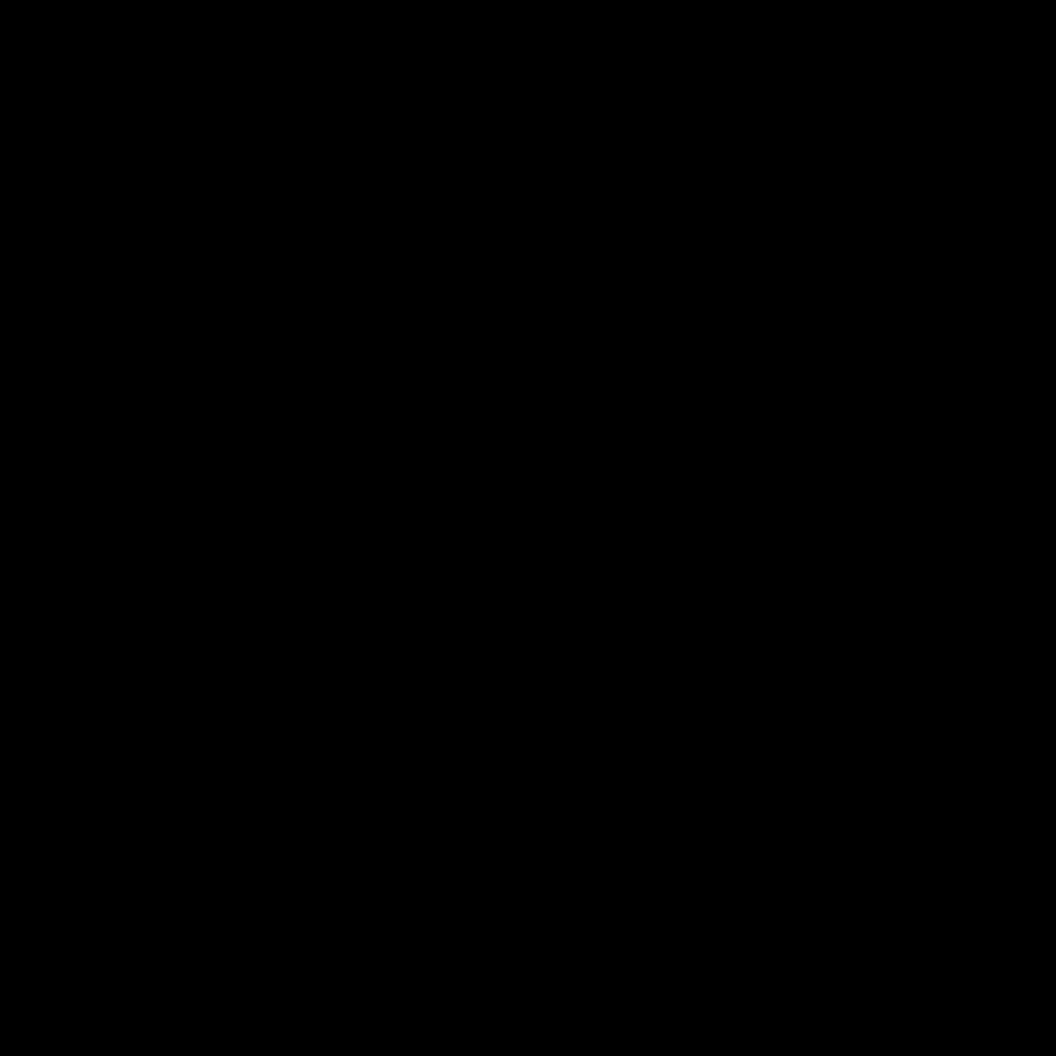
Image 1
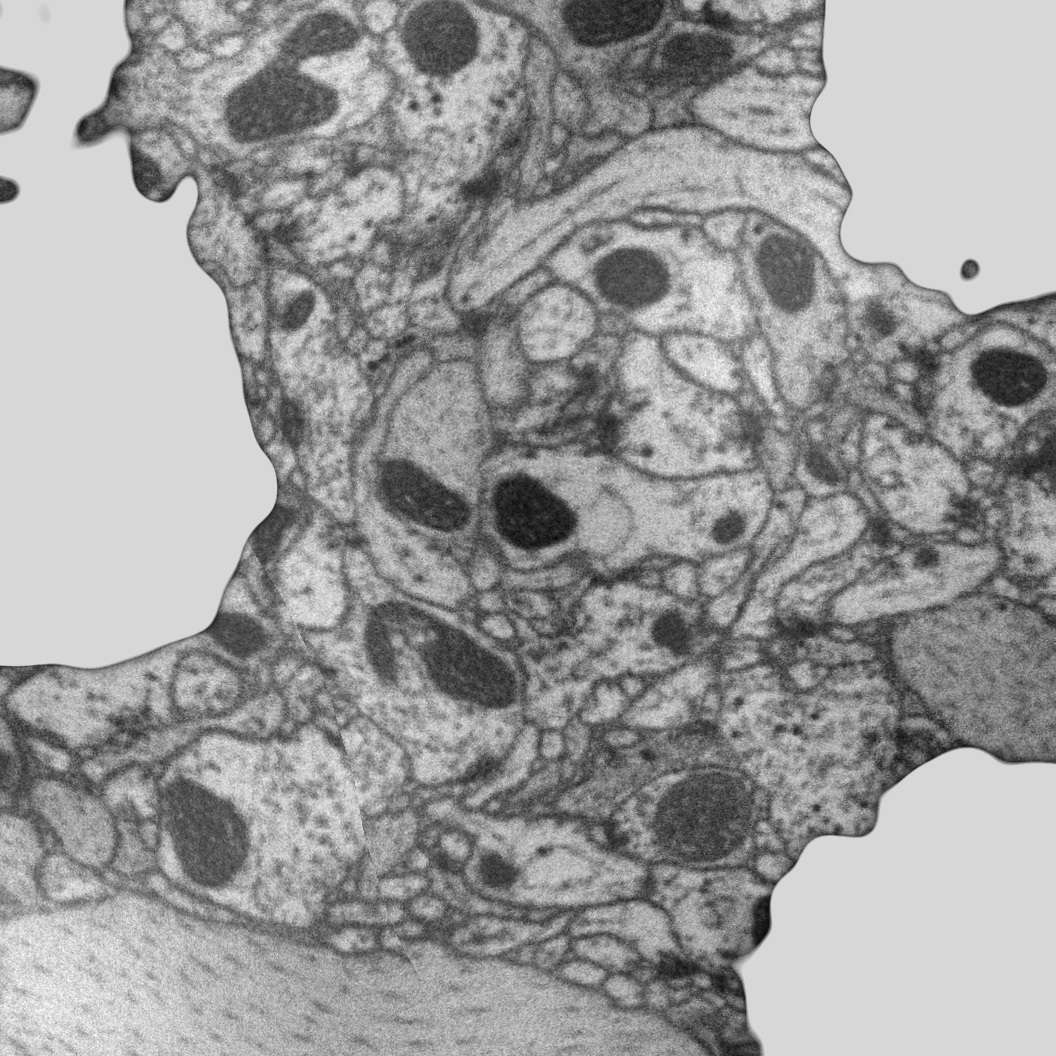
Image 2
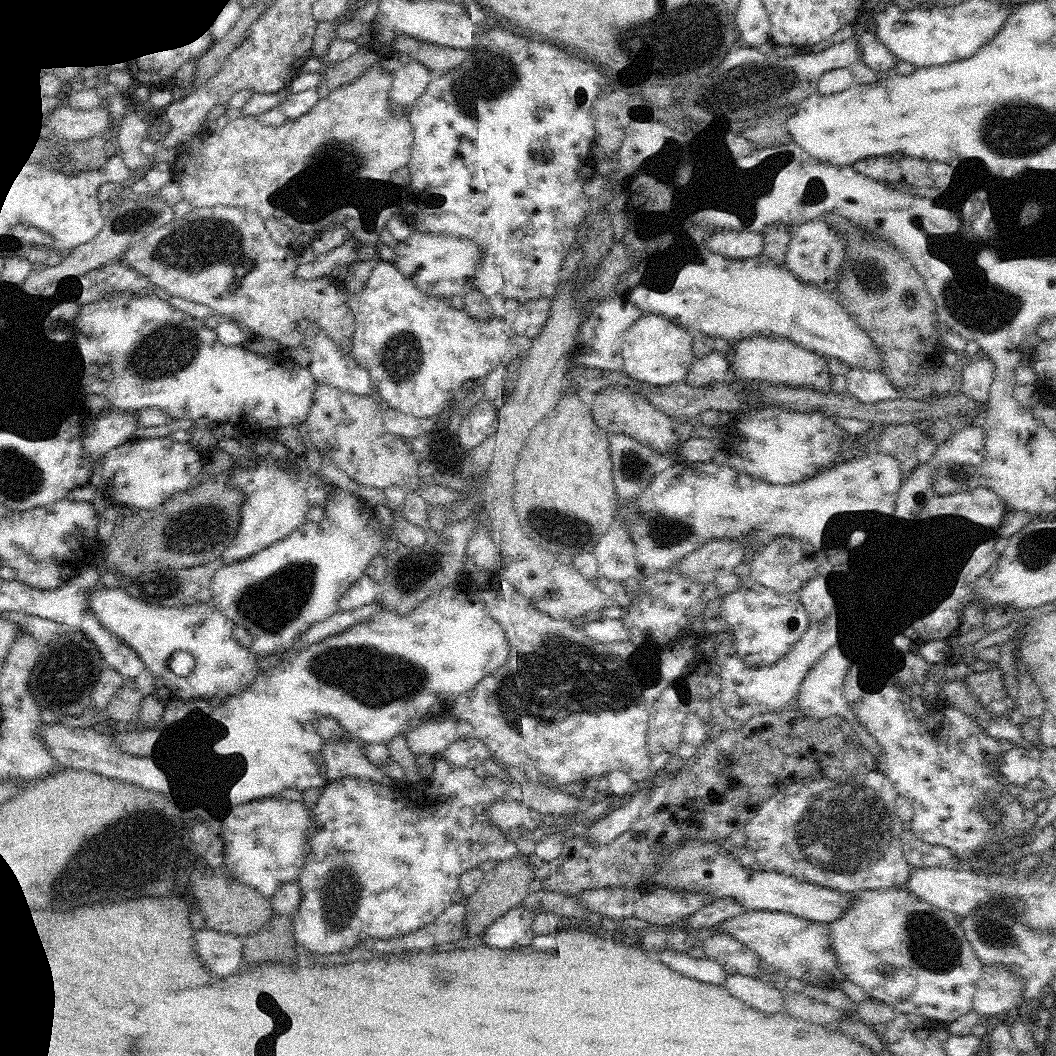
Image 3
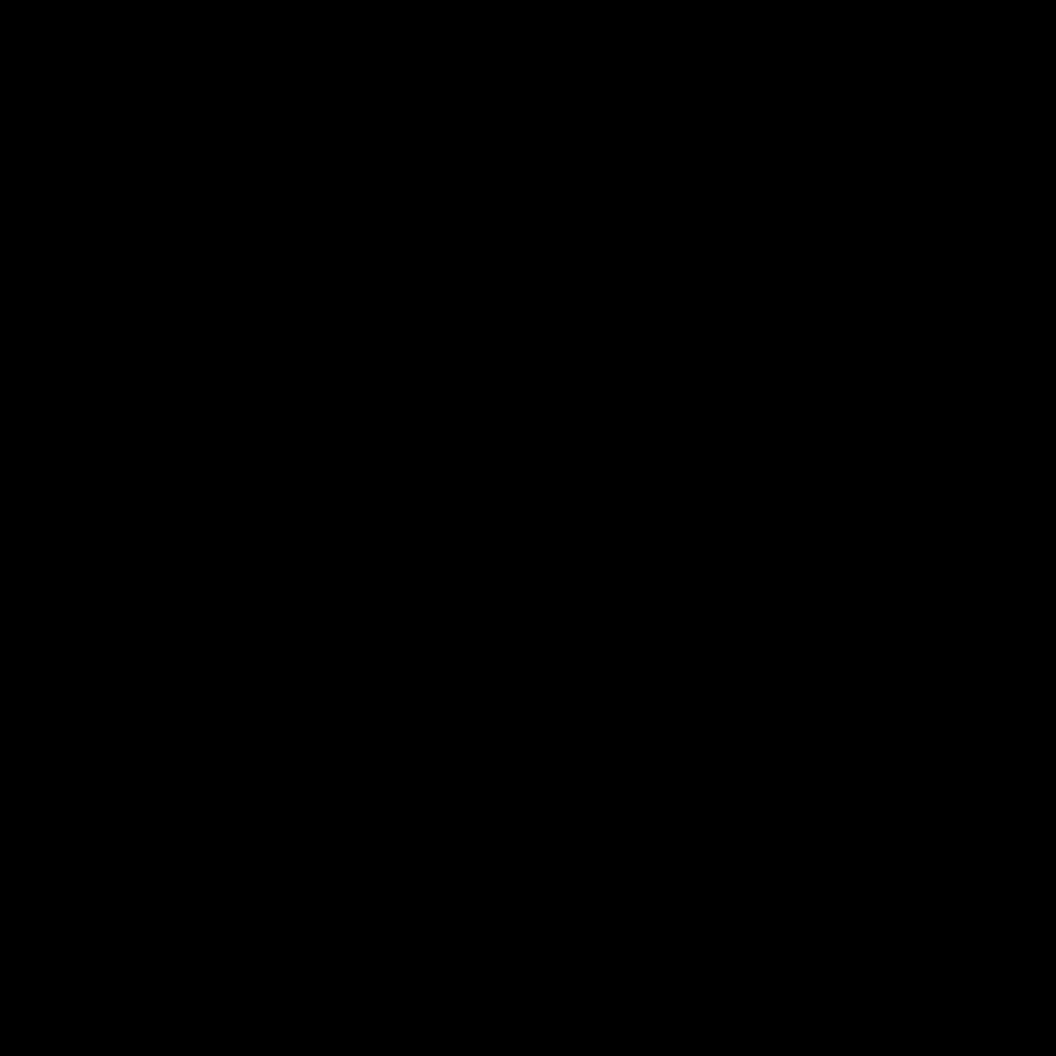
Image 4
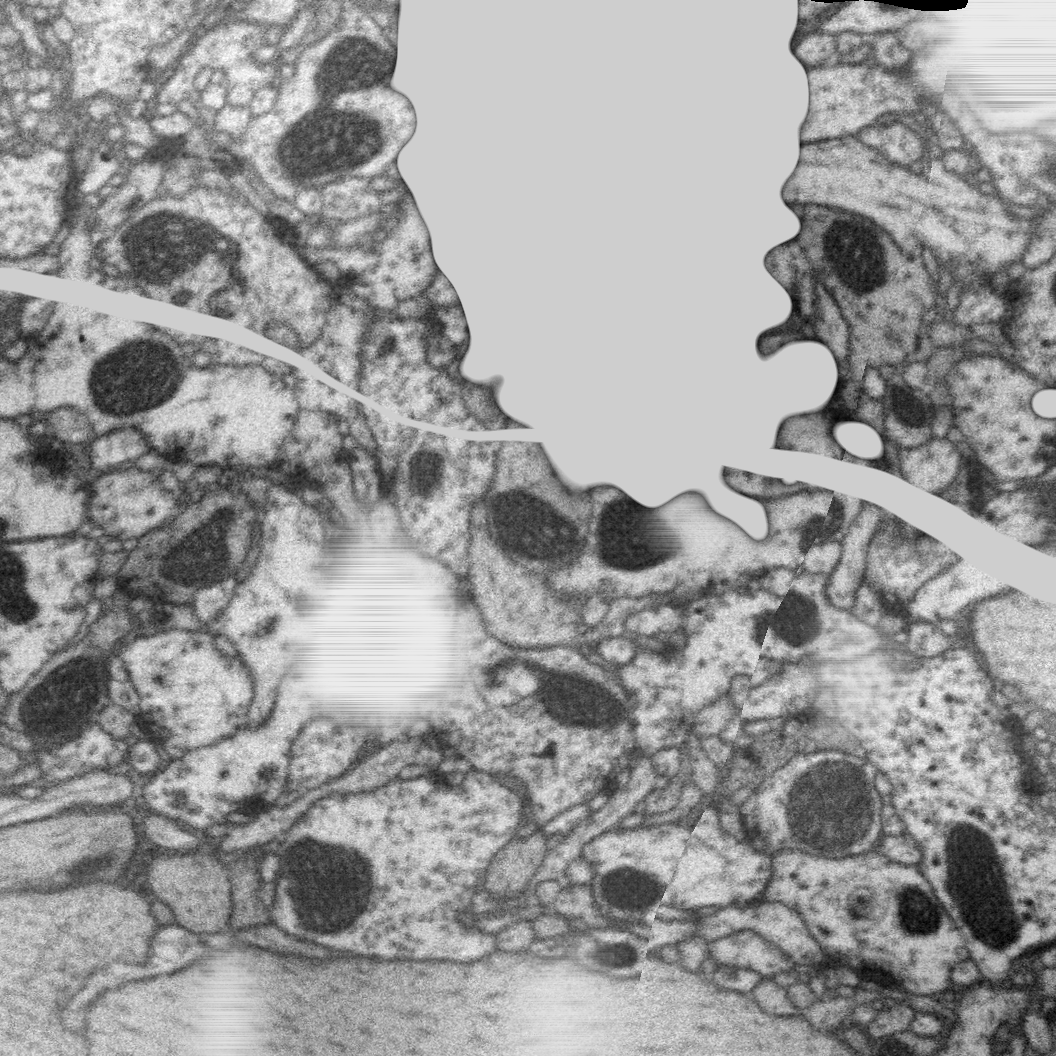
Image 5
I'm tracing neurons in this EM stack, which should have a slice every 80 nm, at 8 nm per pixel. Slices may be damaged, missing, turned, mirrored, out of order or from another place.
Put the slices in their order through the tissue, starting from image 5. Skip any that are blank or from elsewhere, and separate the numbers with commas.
5, 2, 3

